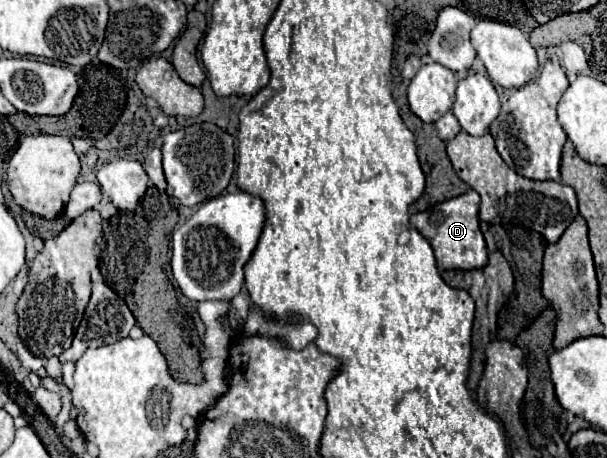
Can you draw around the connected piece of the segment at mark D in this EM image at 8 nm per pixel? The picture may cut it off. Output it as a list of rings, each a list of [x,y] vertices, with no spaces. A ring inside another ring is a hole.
[[[469,190],[461,196],[449,198],[425,212],[411,216],[411,224],[429,240],[439,270],[475,270],[487,264],[487,248],[479,230],[479,194]]]

